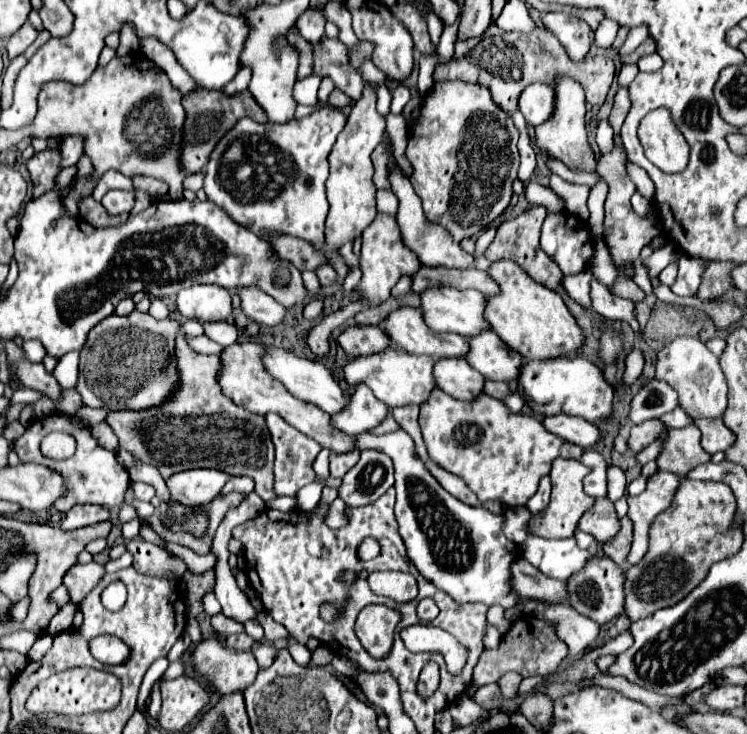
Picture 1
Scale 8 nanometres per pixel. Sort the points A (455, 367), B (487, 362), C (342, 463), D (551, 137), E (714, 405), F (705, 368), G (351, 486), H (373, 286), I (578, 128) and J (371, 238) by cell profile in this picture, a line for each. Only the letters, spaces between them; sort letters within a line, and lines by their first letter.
A
B
C
D I
E F
G
H J

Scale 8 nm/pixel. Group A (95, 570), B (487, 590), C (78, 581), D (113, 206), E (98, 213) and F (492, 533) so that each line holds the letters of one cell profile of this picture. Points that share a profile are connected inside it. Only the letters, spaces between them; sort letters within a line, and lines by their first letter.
A C
B F
D
E

